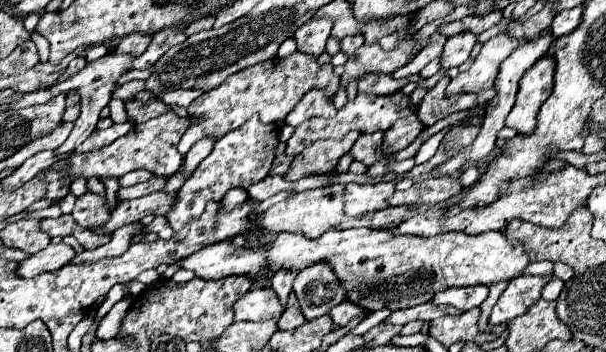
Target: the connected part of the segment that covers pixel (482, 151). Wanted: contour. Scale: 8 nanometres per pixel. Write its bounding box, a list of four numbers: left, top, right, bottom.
[437,31,555,177]

